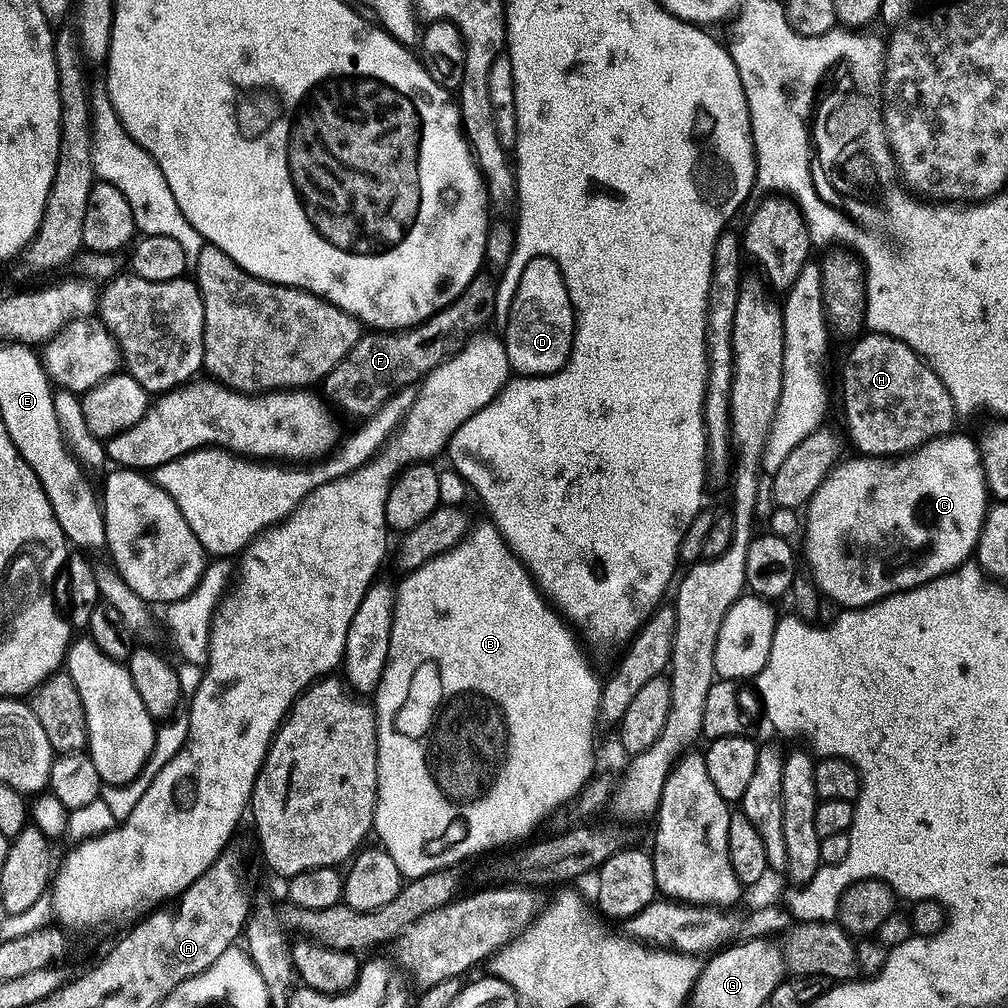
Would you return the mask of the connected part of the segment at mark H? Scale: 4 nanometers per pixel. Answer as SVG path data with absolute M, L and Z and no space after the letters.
M875 334L861 335L853 344L856 345L853 346L852 353L849 354L848 361L844 364L844 416L848 419L847 439L850 441L851 447L853 444L860 451L857 453L861 457L895 458L907 456L908 453L917 452L920 448L925 448L930 442L941 440L942 437L953 435L957 431L958 413L946 386L942 386L942 378L938 378L938 374L934 374L932 367L909 344L905 344L903 340L895 340L893 336L878 336Z

